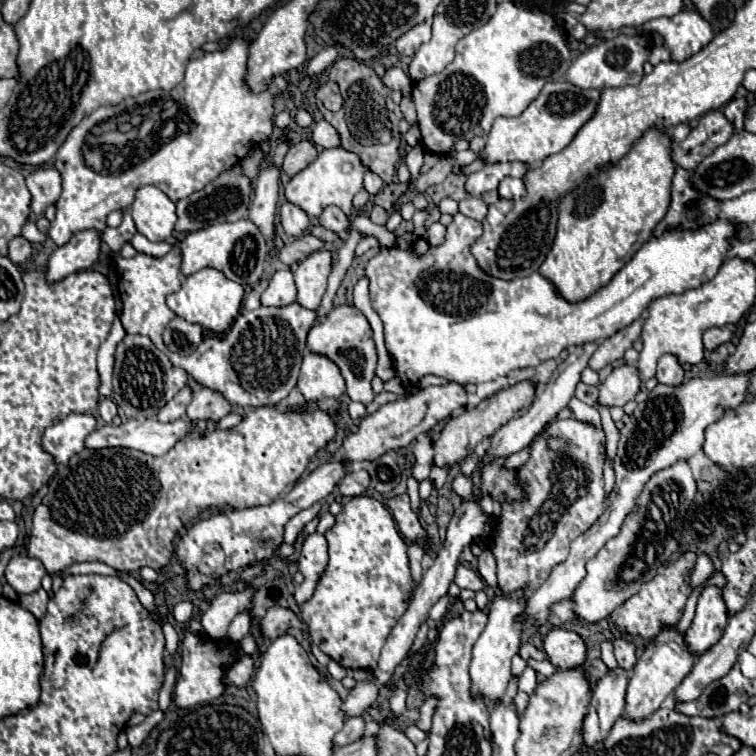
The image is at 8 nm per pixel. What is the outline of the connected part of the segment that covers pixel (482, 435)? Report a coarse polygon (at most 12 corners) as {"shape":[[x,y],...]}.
{"shape":[[522,381],[450,419],[434,465],[454,467],[504,423],[524,415],[534,385]]}

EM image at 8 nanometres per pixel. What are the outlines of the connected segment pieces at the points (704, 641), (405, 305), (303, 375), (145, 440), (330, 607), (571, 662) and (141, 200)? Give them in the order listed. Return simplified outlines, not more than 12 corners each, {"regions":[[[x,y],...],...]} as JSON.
{"regions":[[[706,587],[684,635],[692,655],[706,653],[728,623],[722,591]],[[456,213],[424,255],[368,261],[404,387],[600,343],[708,283],[736,227],[668,229],[568,303],[478,267]],[[306,353],[296,387],[306,401],[338,399],[336,363]],[[128,419],[86,437],[86,447],[130,447],[168,453],[196,425]],[[352,497],[302,603],[344,669],[376,669],[414,595],[384,503]],[[552,627],[544,651],[556,669],[586,661],[586,645],[574,631]],[[158,187],[136,191],[132,219],[150,241],[174,231],[176,205]]]}

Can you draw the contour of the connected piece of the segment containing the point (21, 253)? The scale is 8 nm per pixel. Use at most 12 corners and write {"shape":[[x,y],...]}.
{"shape":[[24,237],[8,245],[12,263],[24,263],[32,255],[32,245]]}

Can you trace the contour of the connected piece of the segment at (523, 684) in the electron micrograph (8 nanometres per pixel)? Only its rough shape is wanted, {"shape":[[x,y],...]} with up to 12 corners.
{"shape":[[527,667],[518,689],[531,696],[538,685],[536,671]]}

